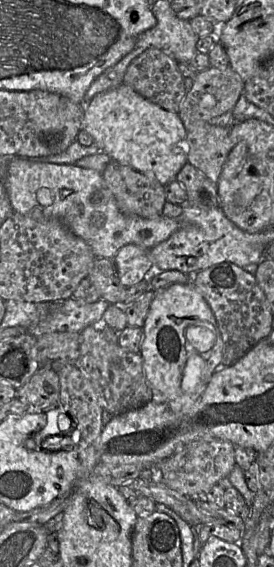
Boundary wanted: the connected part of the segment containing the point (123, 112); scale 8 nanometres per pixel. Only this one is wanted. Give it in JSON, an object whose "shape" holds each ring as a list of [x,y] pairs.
{"shape":[[[124,84],[91,100],[83,110],[81,130],[91,135],[93,144],[112,161],[130,166],[162,185],[175,180],[188,162],[187,130],[178,113],[148,101]]]}

